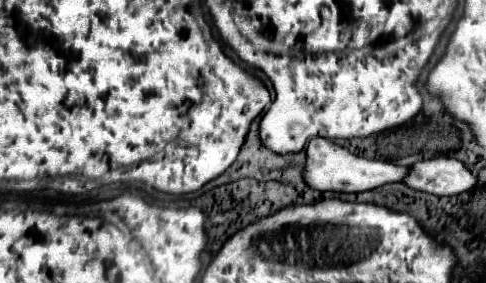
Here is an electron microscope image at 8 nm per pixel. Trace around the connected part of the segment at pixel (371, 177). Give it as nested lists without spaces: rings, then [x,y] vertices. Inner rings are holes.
[[[311,140],[305,148],[305,168],[303,168],[303,180],[305,184],[313,186],[315,190],[321,192],[365,192],[365,190],[373,190],[379,188],[383,184],[389,182],[401,182],[405,178],[405,174],[409,172],[409,168],[405,166],[395,166],[389,162],[381,162],[381,160],[367,160],[367,158],[359,158],[355,154],[351,154],[349,150],[329,142],[329,140]]]

